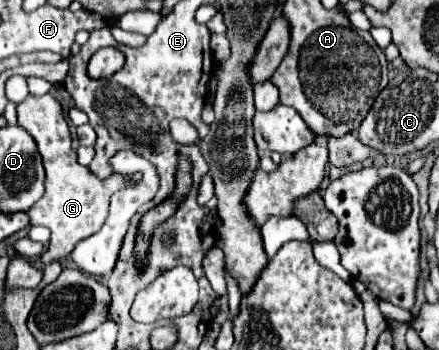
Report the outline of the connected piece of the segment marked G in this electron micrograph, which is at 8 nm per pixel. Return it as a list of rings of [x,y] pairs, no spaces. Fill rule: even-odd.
[[[29,94],[19,106],[17,106],[17,114],[19,114],[19,126],[23,126],[35,140],[37,150],[43,158],[43,166],[47,172],[47,180],[45,180],[45,194],[29,208],[29,218],[31,224],[35,226],[47,226],[51,230],[51,242],[49,248],[45,252],[43,262],[61,262],[63,258],[67,258],[75,244],[83,238],[89,238],[91,234],[95,234],[103,222],[107,220],[109,214],[109,198],[125,186],[125,180],[121,174],[115,173],[105,180],[101,180],[85,166],[81,166],[77,162],[77,154],[71,148],[71,134],[69,134],[69,126],[63,118],[63,110],[61,104],[51,96],[51,94],[43,94],[43,96],[33,96]]]

